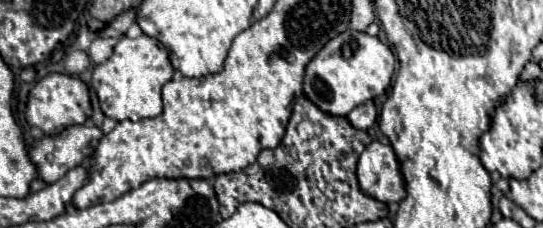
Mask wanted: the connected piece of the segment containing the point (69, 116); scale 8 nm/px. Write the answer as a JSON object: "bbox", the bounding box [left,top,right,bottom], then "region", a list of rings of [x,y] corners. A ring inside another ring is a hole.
{"bbox":[25,73,91,135],"region":[[[49,73],[39,79],[29,91],[29,99],[25,105],[25,119],[29,125],[39,127],[43,133],[53,135],[69,125],[83,125],[91,117],[91,101],[89,89],[81,79],[61,73]]]}

